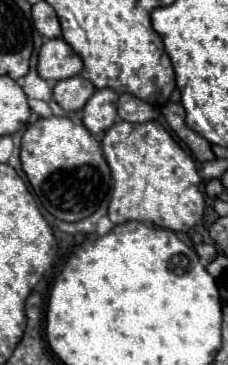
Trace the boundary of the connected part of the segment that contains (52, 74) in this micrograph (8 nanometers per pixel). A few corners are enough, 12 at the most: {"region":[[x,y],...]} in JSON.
{"region":[[50,39],[38,53],[46,81],[74,77],[82,59],[64,39]]}

